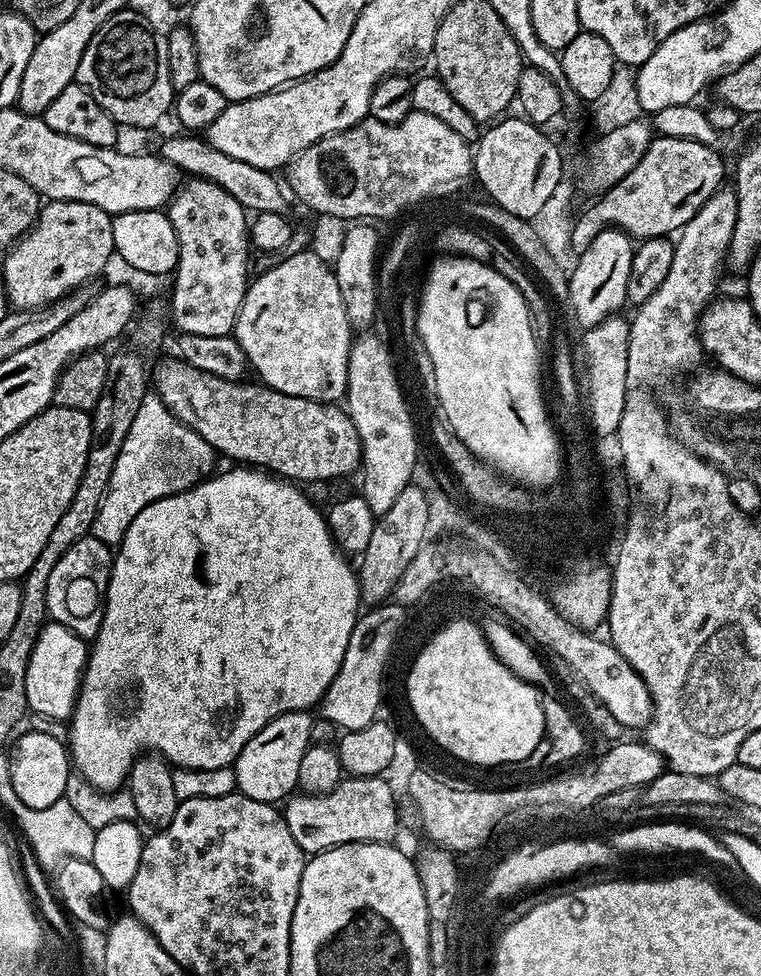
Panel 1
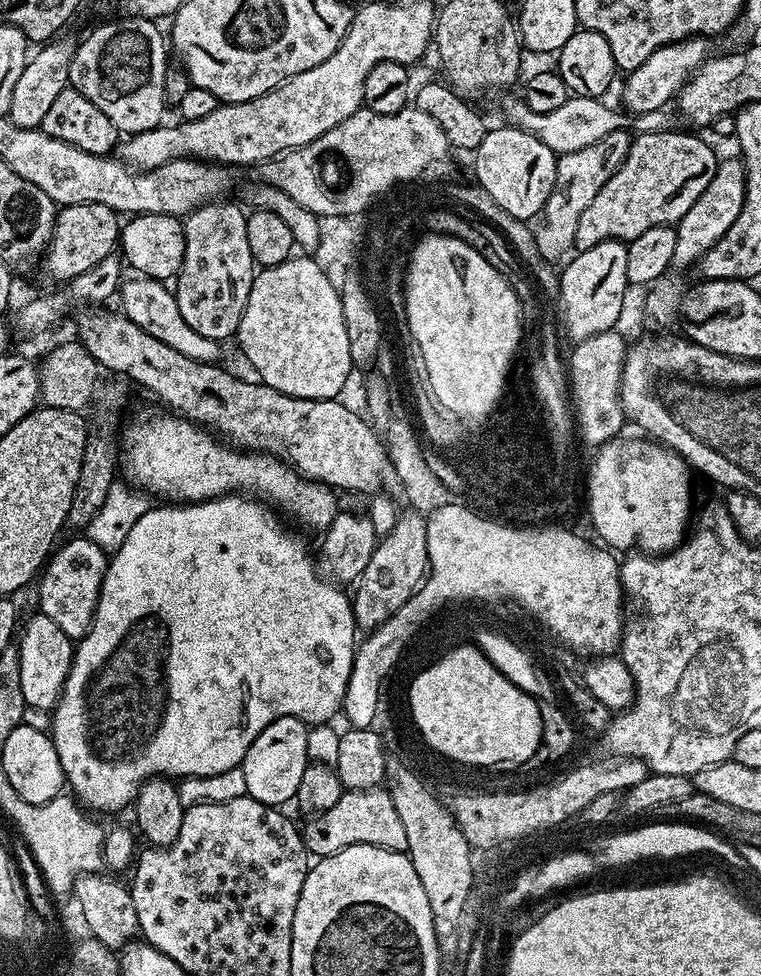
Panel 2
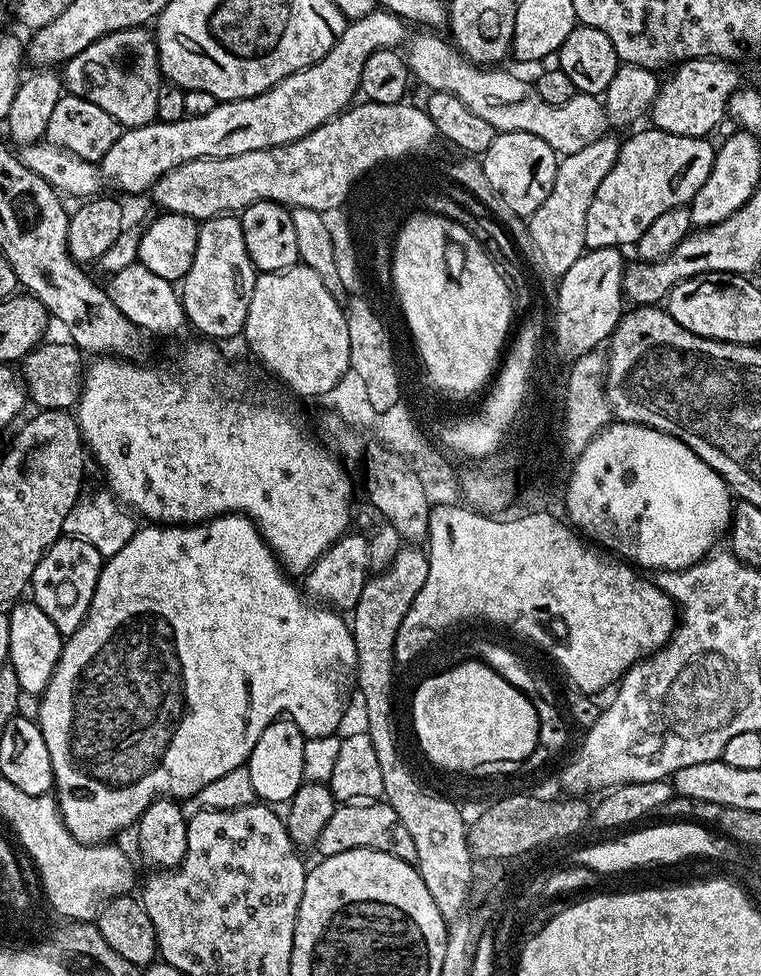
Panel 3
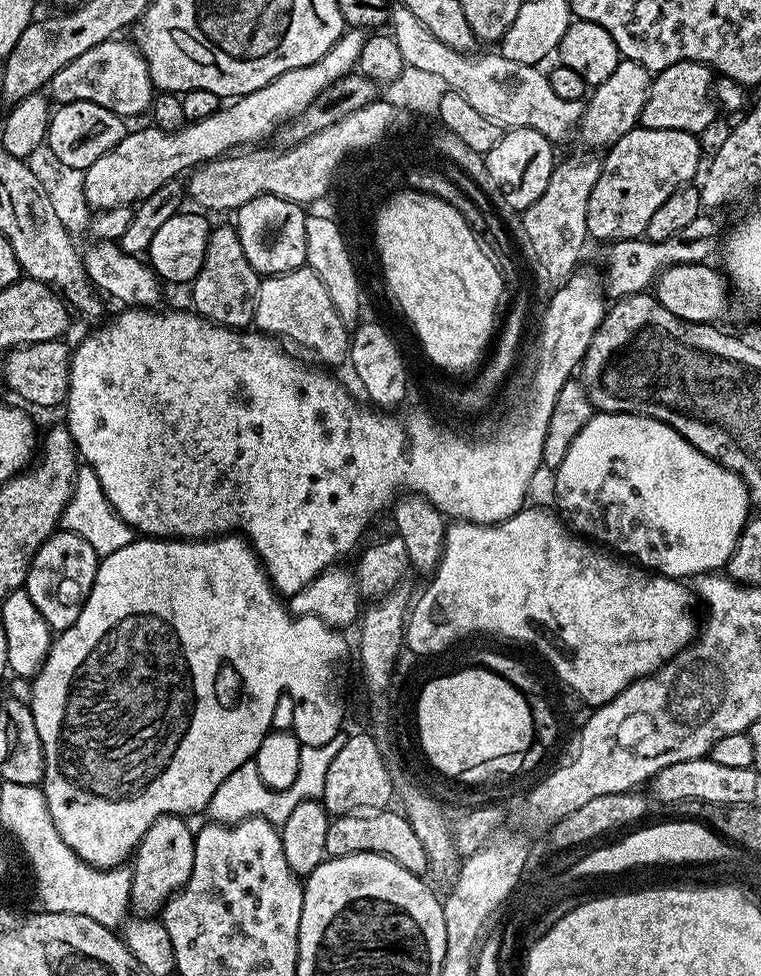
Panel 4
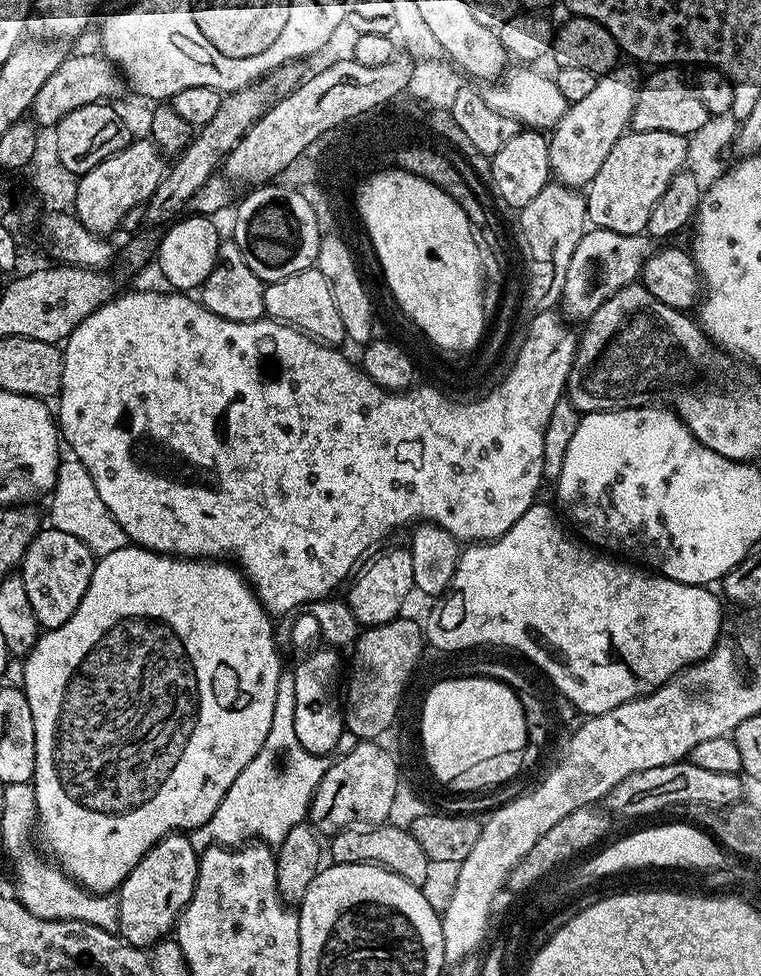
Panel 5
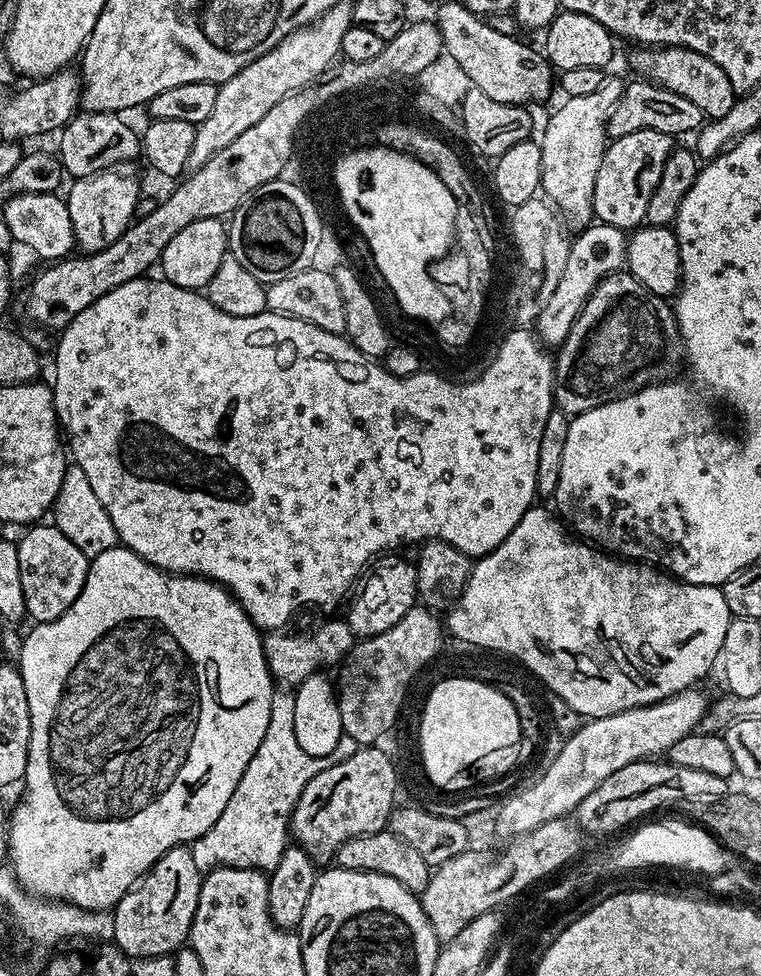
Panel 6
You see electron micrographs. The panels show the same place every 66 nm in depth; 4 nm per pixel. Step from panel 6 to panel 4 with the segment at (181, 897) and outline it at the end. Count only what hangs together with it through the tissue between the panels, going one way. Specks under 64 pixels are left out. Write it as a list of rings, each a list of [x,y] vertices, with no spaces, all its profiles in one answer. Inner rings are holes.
[[[163,816],[146,830],[134,853],[132,869],[131,911],[137,917],[155,917],[171,896],[186,886],[190,870],[194,870],[194,828],[182,816]]]

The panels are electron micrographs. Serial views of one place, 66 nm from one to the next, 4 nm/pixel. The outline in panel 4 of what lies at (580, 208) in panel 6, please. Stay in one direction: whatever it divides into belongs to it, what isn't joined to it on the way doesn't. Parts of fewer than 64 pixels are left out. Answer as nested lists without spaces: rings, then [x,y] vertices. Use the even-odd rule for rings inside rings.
[[[621,59],[620,65],[606,78],[606,82],[595,85],[584,104],[578,125],[578,135],[588,150],[604,150],[630,129],[640,124],[642,106],[648,97],[650,74],[638,62]],[[592,96],[592,97],[591,97]],[[600,148],[600,149],[596,149]]]

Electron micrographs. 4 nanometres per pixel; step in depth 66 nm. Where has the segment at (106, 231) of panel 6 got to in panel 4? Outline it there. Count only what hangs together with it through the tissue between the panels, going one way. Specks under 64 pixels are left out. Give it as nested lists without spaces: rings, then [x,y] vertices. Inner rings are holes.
[[[345,31],[316,64],[286,70],[286,74],[274,78],[266,86],[229,103],[232,104],[229,108],[228,105],[221,107],[220,111],[201,120],[193,120],[176,132],[163,132],[155,126],[140,128],[137,132],[129,131],[118,146],[84,170],[83,190],[89,209],[136,206],[171,179],[241,146],[255,145],[252,144],[255,140],[270,135],[272,131],[273,135],[289,120],[302,115],[335,80],[349,75],[356,68],[365,39],[363,31]]]

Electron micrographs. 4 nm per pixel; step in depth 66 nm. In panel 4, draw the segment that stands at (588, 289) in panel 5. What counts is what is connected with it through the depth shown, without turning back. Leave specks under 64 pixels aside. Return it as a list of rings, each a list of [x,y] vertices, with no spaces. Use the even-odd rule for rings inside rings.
[[[701,214],[690,222],[686,234],[671,236],[665,240],[637,238],[635,240],[613,240],[607,245],[608,253],[604,260],[608,263],[608,273],[603,273],[602,283],[607,295],[612,298],[633,296],[639,292],[648,292],[655,285],[661,272],[675,264],[702,264],[709,259],[712,251],[717,251],[718,240],[712,235],[716,228],[708,224],[707,215]]]

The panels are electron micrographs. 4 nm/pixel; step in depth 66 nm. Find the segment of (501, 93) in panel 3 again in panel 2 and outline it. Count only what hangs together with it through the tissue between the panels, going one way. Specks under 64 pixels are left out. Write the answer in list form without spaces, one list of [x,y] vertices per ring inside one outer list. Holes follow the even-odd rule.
[[[571,95],[568,102],[548,114],[538,114],[537,111],[530,110],[522,100],[516,100],[507,106],[506,116],[511,125],[534,133],[556,155],[582,150],[616,129],[625,129],[628,124],[627,115],[623,111],[606,108],[600,98],[593,96]]]

